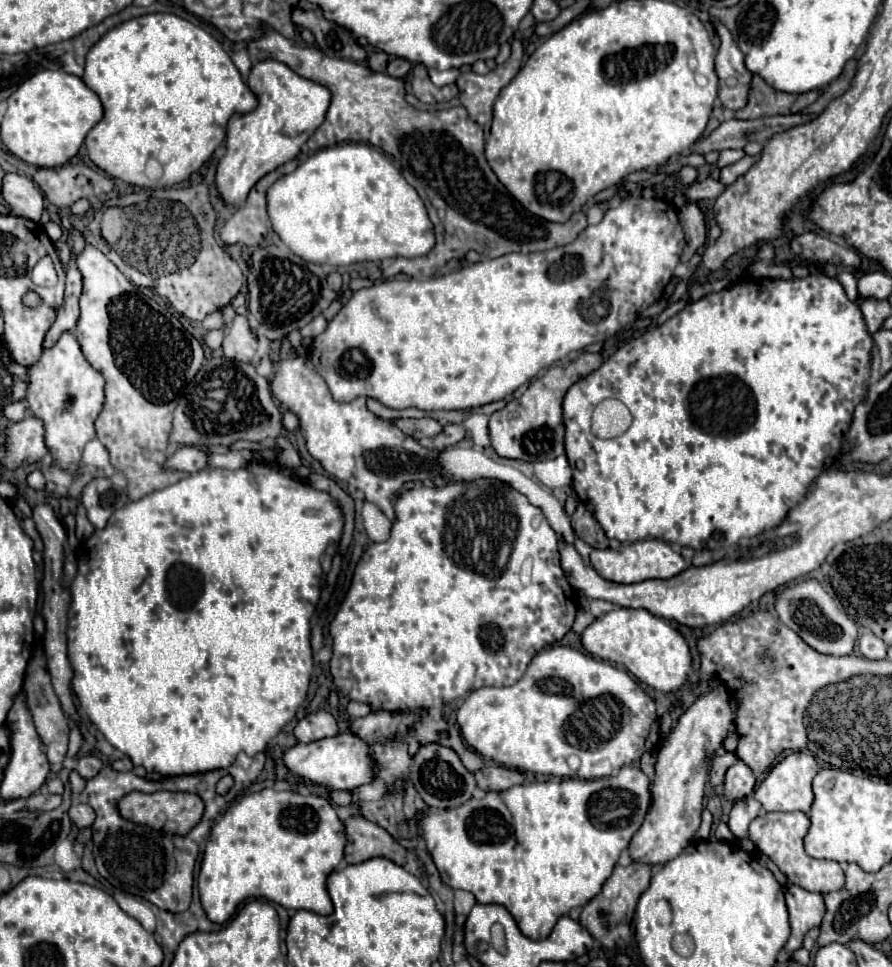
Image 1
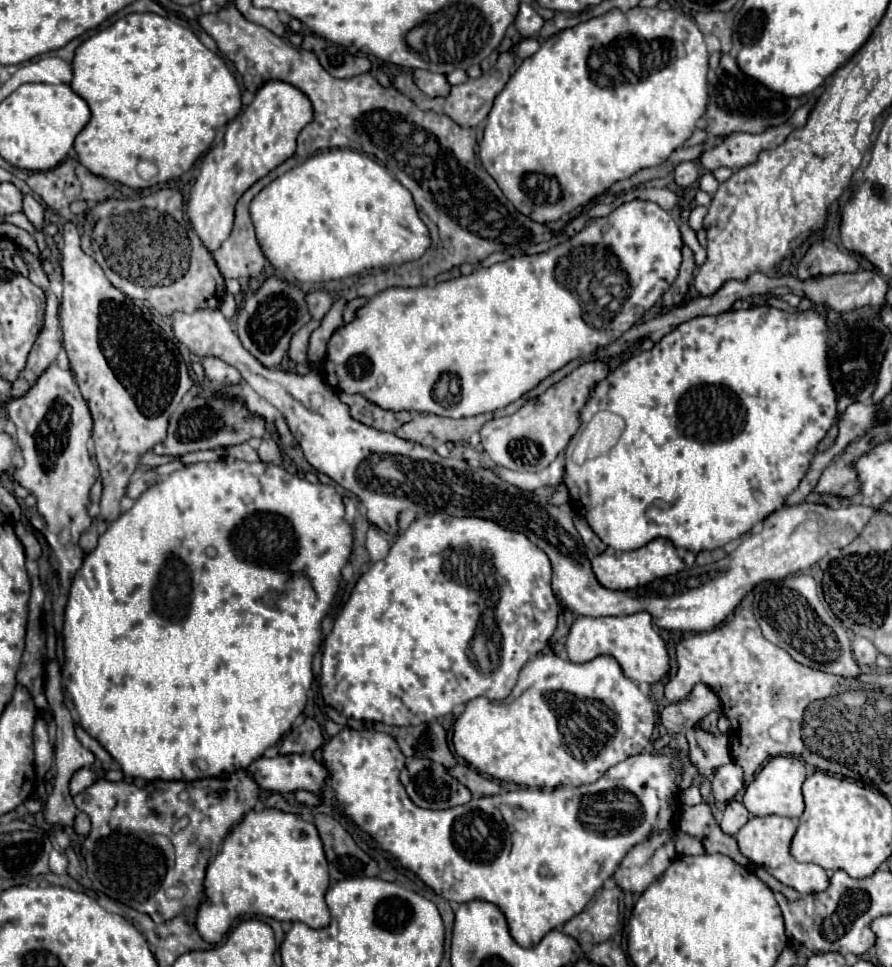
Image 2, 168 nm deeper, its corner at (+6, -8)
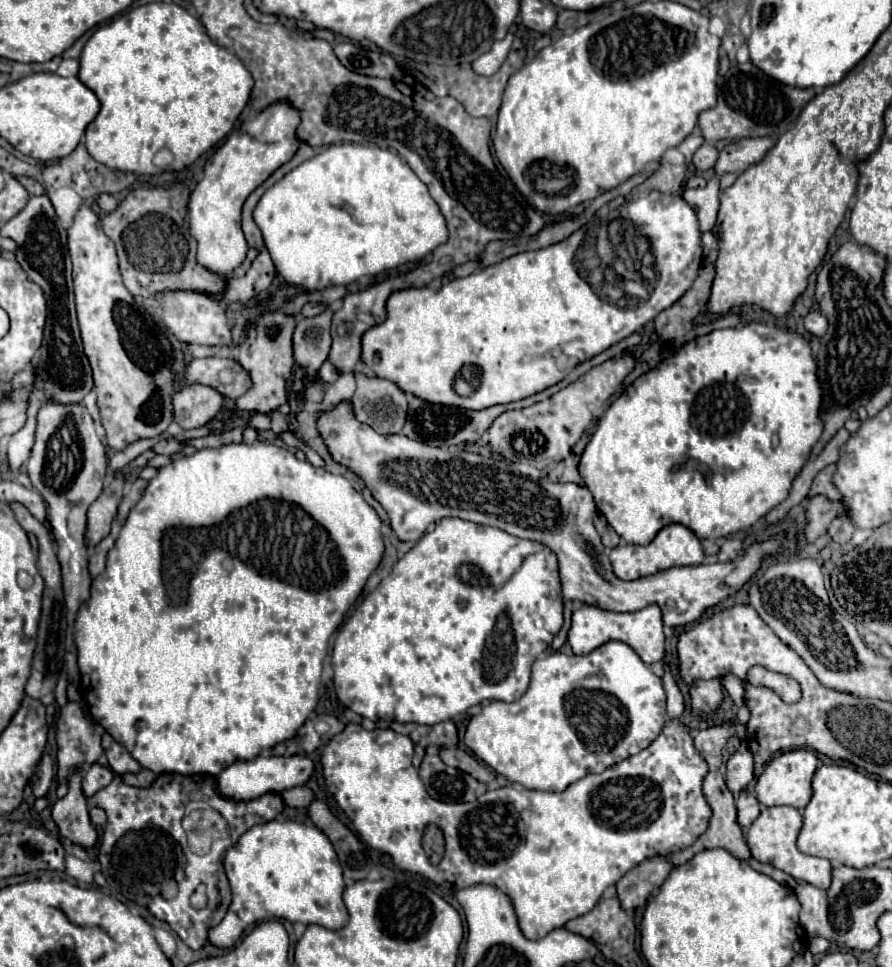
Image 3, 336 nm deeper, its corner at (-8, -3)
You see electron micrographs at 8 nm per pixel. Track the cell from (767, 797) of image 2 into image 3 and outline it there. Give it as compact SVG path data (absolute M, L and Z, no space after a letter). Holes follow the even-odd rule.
M791 750L775 756L763 770L763 774L757 778L757 800L763 806L793 806L793 808L805 808L811 800L811 778L817 768L817 756L811 750Z

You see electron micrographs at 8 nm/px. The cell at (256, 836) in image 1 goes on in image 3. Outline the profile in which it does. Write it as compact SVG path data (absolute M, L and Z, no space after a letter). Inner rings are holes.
M273 820L273 822L259 824L255 828L249 828L237 840L237 844L227 850L223 864L225 864L225 872L227 872L231 892L233 892L233 900L221 924L209 932L209 942L217 948L231 948L249 926L253 926L255 922L271 920L271 918L301 922L305 926L319 924L319 926L325 926L327 930L339 930L347 924L347 910L341 898L343 888L345 888L343 870L331 842L315 826Z

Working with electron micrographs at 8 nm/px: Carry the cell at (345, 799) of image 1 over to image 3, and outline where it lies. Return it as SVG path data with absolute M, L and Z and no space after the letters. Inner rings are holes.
M297 786L297 788L285 790L281 796L283 796L285 804L291 808L305 808L313 800L313 792L307 786Z

